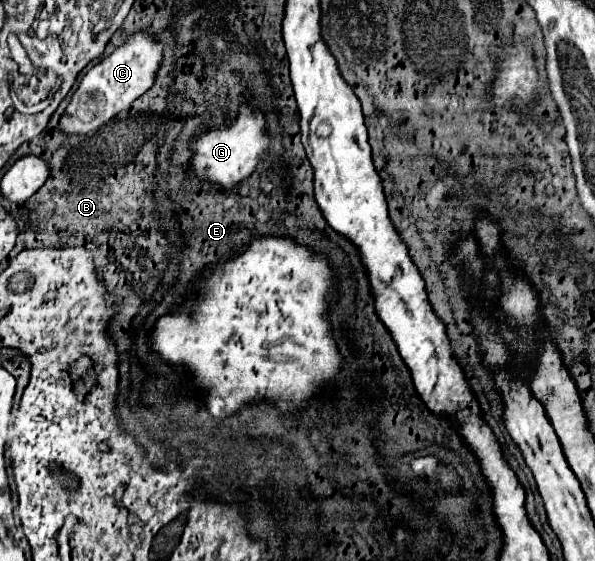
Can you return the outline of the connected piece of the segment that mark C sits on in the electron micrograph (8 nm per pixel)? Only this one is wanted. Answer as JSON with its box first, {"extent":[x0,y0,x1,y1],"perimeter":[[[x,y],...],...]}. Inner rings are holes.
{"extent":[57,31,161,135],"perimeter":[[[143,31],[131,35],[125,45],[117,47],[109,57],[105,57],[85,73],[65,113],[59,117],[57,129],[65,135],[87,135],[91,131],[97,131],[107,121],[117,117],[123,109],[129,109],[131,103],[153,85],[159,63],[161,45]]]}

